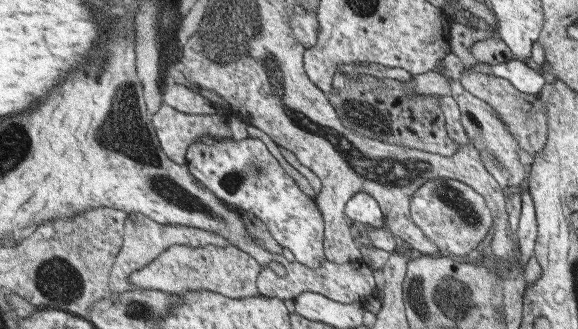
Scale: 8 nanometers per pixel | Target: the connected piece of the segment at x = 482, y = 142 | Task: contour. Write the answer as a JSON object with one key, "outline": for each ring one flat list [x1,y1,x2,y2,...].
{"outline":[[452,52,447,54,443,66,438,72,450,79,451,96,458,103,461,123,468,135,469,142,481,151,481,158,484,160,486,170,497,179,502,188,523,187,529,173,519,157,519,147,521,146,510,132,507,121,502,122,500,116,492,110,493,108,490,105,468,93,461,85,461,75,465,72,465,64,462,59]]}

